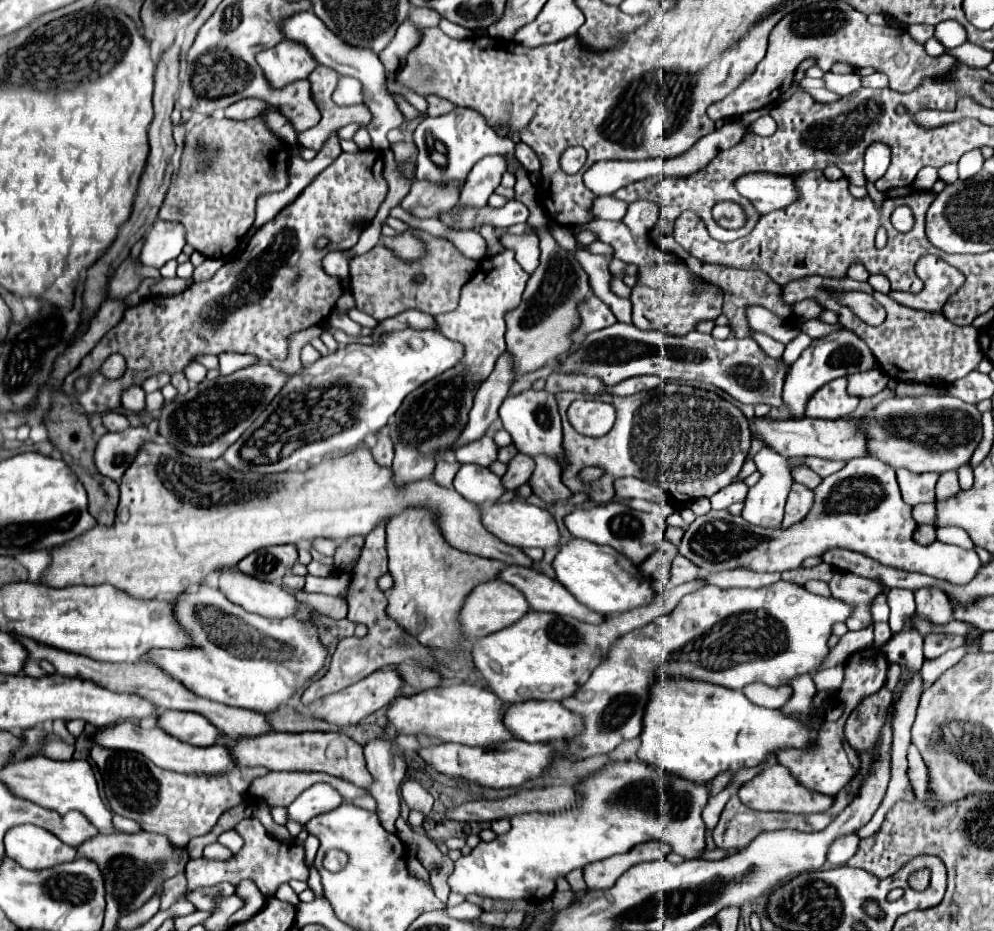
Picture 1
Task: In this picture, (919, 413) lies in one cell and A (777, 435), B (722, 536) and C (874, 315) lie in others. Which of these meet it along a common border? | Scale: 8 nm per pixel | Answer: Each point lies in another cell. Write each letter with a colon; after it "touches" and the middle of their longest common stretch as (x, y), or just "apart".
A: touches (864, 435)
B: touches (881, 461)
C: apart

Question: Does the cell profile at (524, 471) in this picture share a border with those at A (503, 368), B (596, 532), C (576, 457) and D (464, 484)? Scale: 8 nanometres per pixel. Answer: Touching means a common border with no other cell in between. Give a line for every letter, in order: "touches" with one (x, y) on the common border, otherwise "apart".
A: apart
B: apart
C: apart
D: touches (503, 484)

